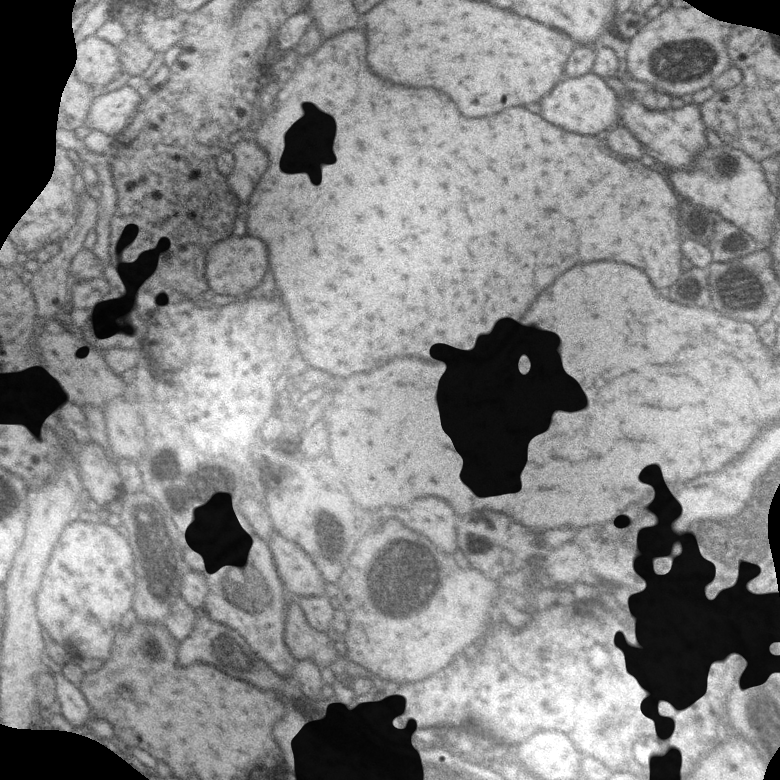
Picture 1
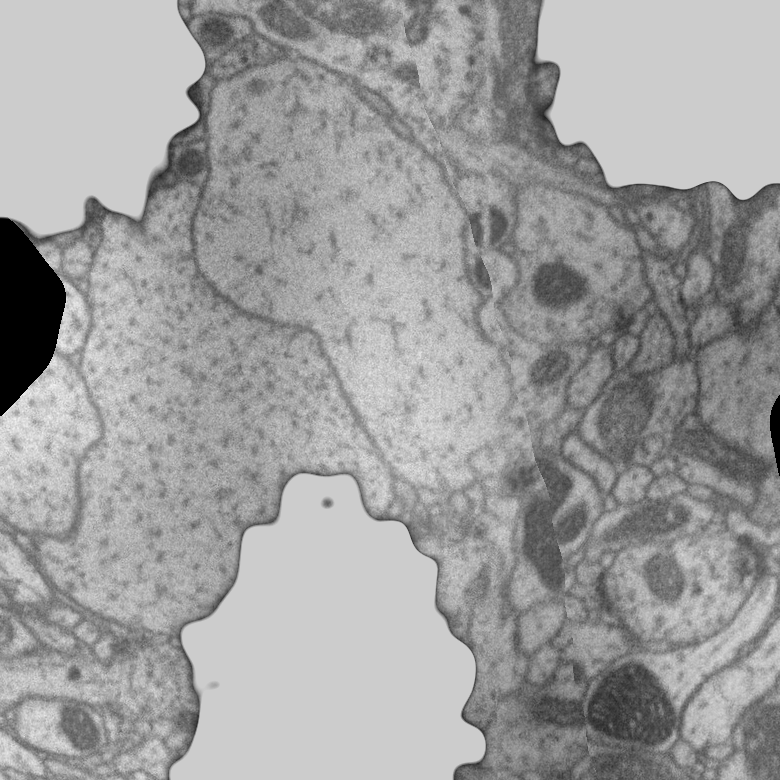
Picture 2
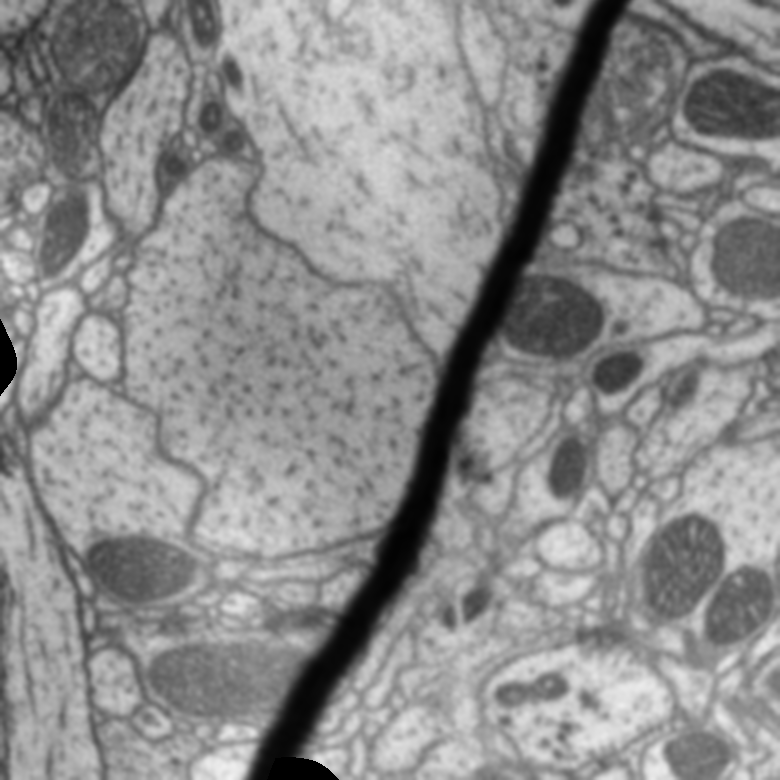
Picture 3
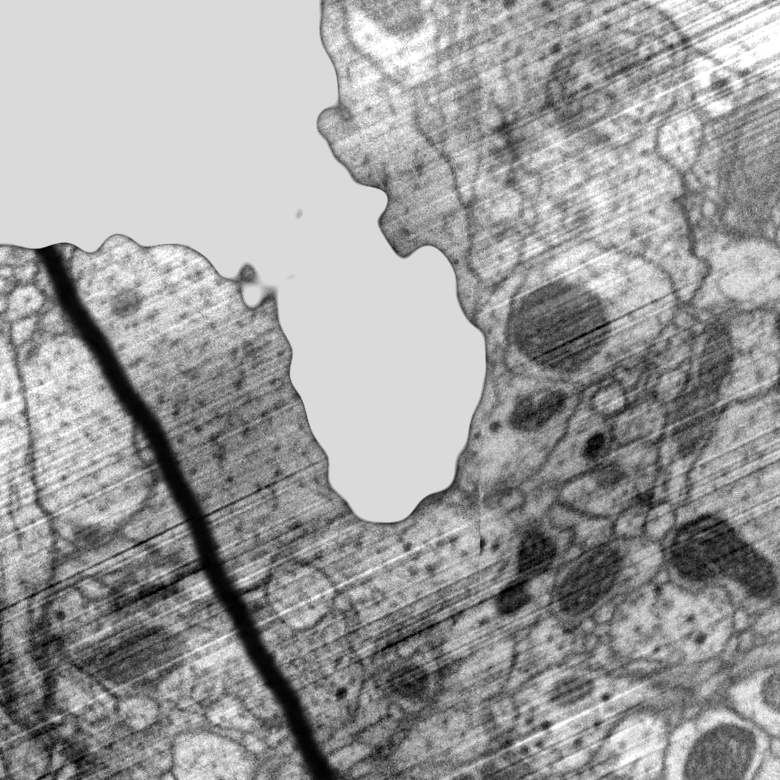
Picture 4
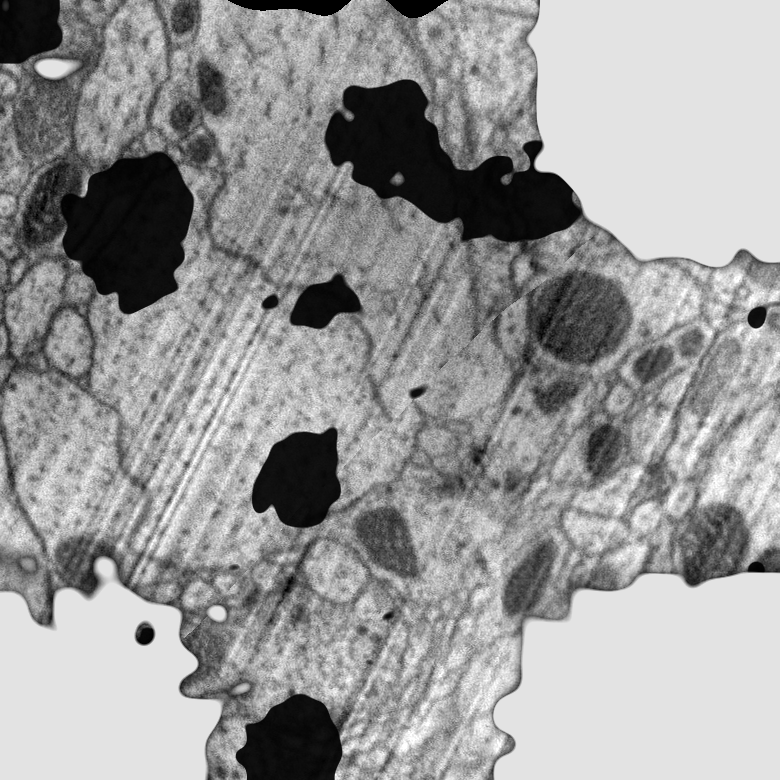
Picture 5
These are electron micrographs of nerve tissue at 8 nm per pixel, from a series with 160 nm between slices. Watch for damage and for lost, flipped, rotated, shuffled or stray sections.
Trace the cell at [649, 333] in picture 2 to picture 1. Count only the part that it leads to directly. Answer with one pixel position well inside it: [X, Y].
[303, 643]

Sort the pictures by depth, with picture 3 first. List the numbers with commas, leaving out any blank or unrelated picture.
3, 5, 4, 1, 2

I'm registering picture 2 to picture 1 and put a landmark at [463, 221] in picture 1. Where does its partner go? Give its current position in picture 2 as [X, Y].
[211, 399]

